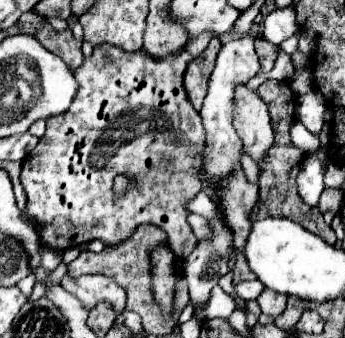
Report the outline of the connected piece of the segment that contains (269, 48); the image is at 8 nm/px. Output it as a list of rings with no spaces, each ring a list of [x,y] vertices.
[[[257,38],[255,40],[255,50],[257,50],[257,56],[259,56],[259,64],[261,64],[259,72],[271,72],[273,62],[277,58],[277,48],[271,42],[265,42],[263,38]]]

